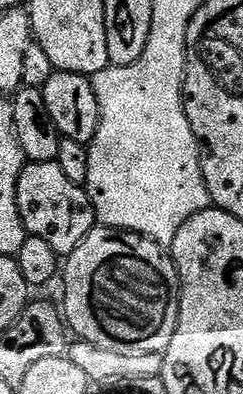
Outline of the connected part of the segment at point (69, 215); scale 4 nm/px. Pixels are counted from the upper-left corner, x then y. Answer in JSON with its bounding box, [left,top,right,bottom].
[17,161,95,259]

